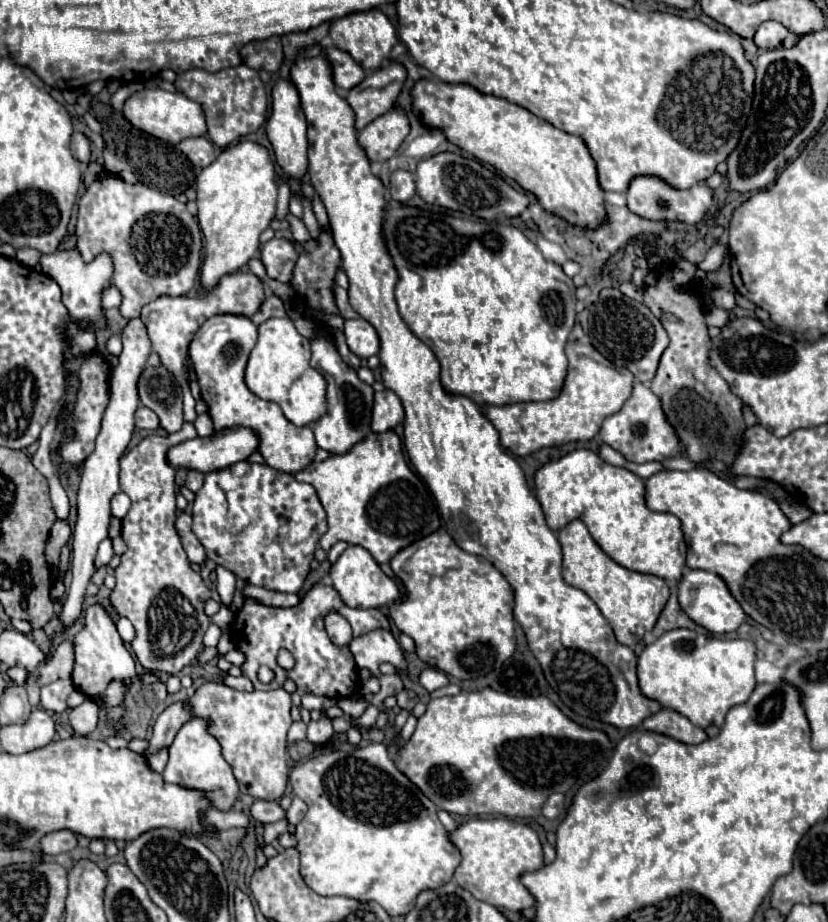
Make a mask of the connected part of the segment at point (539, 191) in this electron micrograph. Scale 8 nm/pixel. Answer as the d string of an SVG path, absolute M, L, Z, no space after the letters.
M423 77L413 87L413 105L425 125L441 129L451 143L515 179L525 191L539 197L545 211L577 227L605 223L597 167L581 137L559 131L527 109L493 95L483 95L469 85L451 85Z

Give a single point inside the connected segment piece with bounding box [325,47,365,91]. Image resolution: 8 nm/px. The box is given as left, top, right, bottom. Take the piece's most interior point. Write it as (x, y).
(347, 74)

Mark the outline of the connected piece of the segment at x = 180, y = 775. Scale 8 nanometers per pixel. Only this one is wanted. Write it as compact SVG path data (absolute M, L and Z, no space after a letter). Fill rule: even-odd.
M193 717L179 729L179 733L175 735L175 741L169 747L169 763L163 771L163 779L167 783L177 783L189 789L201 789L209 795L209 799L217 809L229 811L237 801L239 785L235 781L231 765L221 755L219 741L207 731L209 725L211 725L209 719Z

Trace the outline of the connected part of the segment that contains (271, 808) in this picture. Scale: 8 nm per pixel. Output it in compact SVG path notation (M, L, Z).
M255 801L251 807L251 817L261 823L277 823L285 817L285 809L277 801Z

